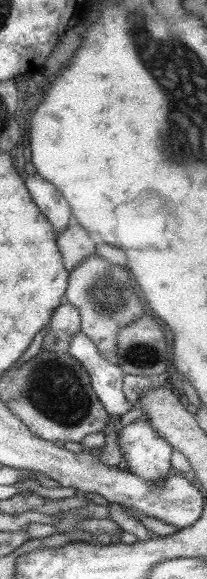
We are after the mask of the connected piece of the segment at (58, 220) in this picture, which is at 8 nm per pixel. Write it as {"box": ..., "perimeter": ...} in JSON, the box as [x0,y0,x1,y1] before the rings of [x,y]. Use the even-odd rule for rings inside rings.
{"box":[26,173,72,235],"perimeter":[[[39,173],[27,177],[26,184],[27,189],[31,189],[31,197],[34,198],[35,205],[39,205],[41,213],[54,226],[56,235],[72,223],[69,203],[63,199],[63,195],[57,189],[45,179],[41,179]]]}

